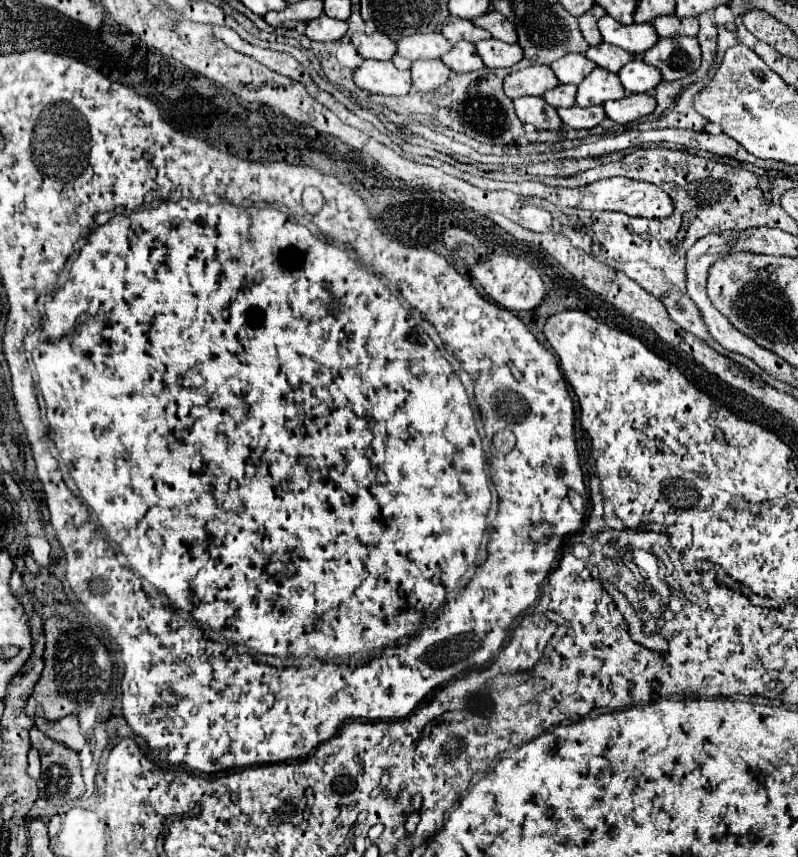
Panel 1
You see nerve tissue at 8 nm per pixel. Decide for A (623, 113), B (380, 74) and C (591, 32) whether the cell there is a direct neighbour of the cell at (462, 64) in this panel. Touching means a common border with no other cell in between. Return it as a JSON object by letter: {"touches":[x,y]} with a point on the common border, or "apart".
{"A":"apart","B":"apart","C":"apart"}

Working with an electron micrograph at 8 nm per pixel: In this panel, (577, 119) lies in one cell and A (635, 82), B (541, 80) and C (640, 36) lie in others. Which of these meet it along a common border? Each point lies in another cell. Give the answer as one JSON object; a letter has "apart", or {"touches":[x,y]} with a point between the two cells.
{"A":"apart","B":"apart","C":"apart"}

